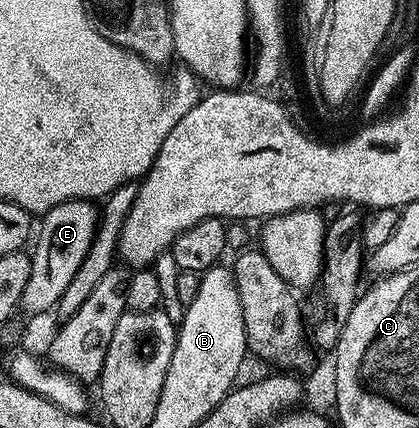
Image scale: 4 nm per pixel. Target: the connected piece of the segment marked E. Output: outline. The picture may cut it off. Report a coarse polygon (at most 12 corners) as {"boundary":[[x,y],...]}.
{"boundary":[[91,200],[42,216],[23,307],[47,312],[66,294],[96,233]]}

